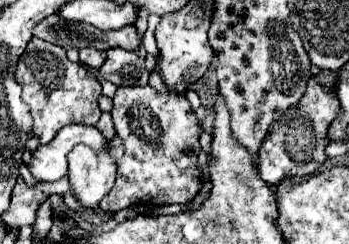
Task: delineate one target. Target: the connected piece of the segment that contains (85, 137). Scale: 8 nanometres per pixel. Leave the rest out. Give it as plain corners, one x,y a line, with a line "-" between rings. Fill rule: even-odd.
72,123
58,131
58,135
46,143
40,145
30,163
30,171
36,181
58,181
66,175
66,155
72,151
74,145
84,143
94,151
104,151
108,141
94,125
80,125

